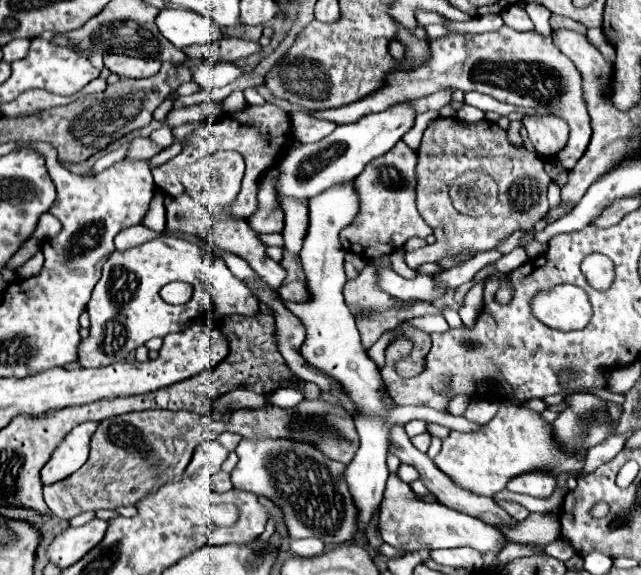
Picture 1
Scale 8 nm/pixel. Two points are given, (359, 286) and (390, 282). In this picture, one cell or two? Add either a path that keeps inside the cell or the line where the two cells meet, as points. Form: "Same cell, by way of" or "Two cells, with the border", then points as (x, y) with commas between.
Two cells, with the border (371, 261), (377, 267), (379, 286), (384, 291), (386, 291), (386, 293), (389, 293), (390, 295), (392, 295), (392, 297), (395, 298)

